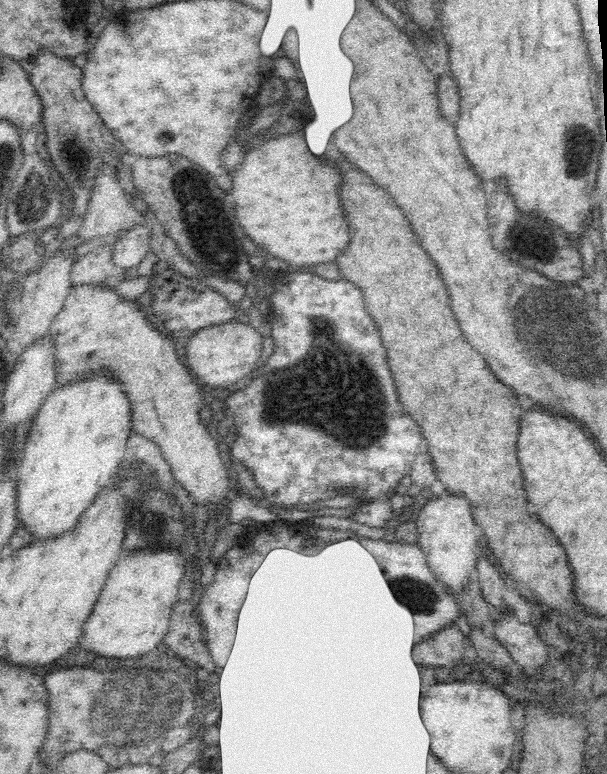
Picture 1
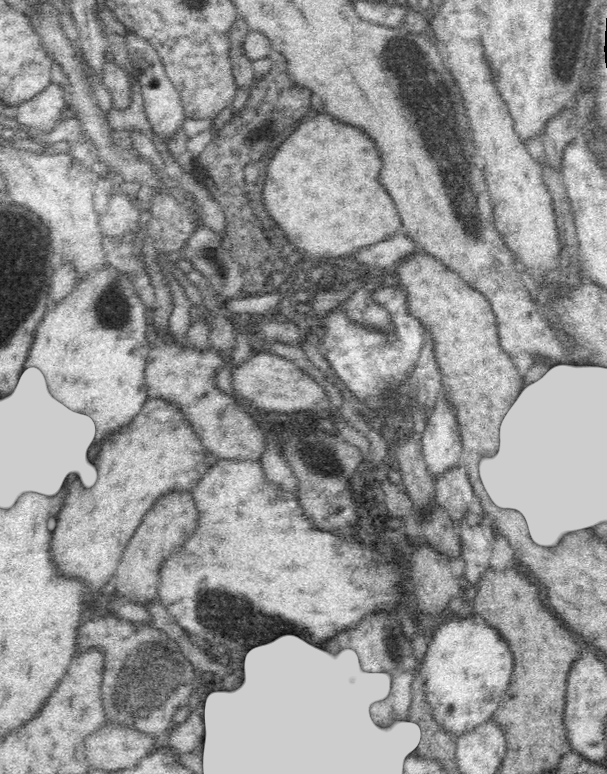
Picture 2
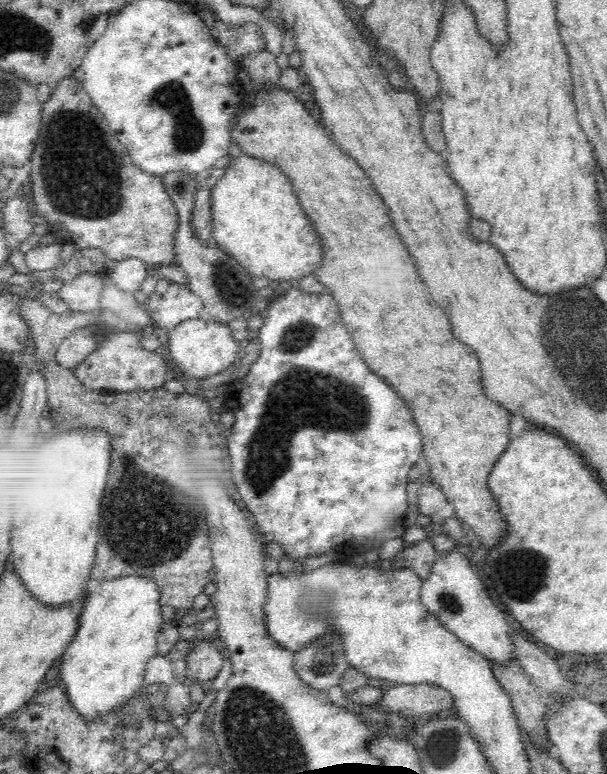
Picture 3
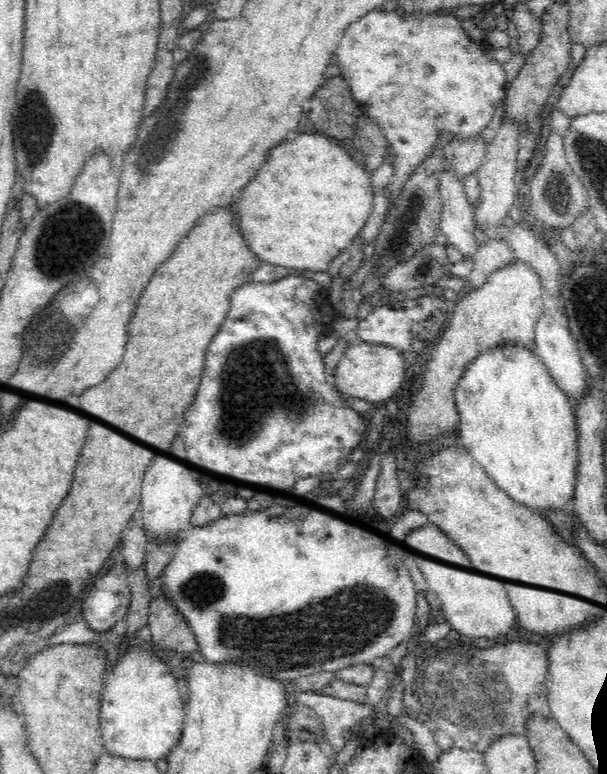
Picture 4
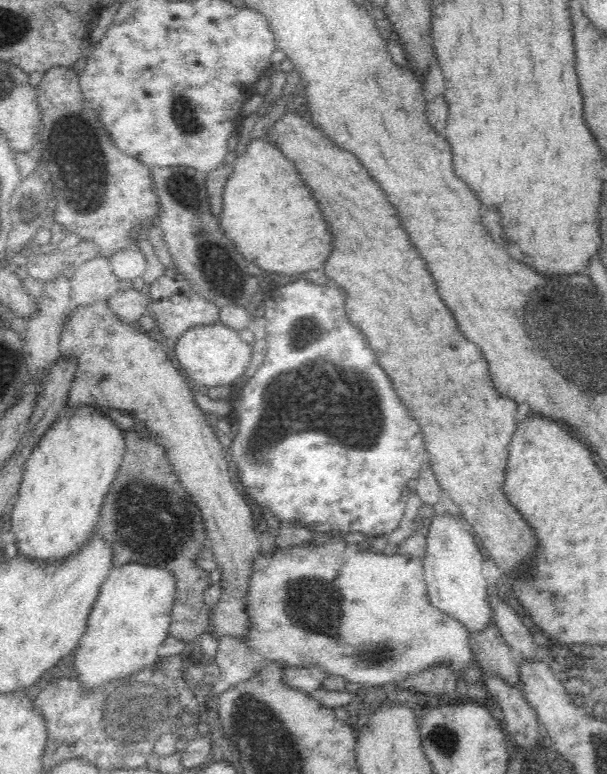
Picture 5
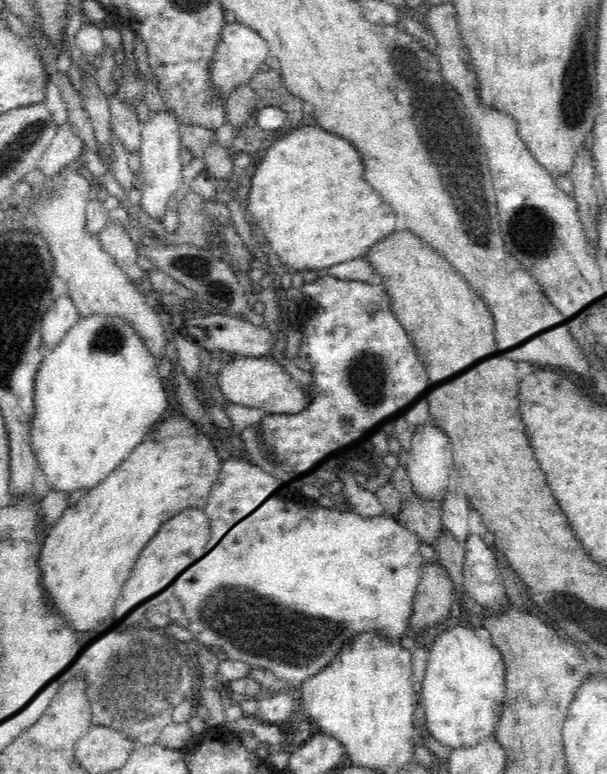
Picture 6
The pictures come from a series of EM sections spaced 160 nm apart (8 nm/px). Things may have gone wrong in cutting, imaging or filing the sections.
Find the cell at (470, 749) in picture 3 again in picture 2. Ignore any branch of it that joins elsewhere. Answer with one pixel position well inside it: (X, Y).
(469, 668)

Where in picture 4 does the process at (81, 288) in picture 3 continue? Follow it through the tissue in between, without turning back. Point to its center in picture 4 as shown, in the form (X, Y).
(489, 255)

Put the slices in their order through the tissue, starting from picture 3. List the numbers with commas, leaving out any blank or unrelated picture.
3, 5, 1, 4, 6, 2

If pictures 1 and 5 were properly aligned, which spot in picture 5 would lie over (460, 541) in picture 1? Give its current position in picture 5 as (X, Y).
(459, 543)

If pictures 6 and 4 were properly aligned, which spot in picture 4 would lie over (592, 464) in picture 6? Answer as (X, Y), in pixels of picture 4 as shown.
(12, 464)

